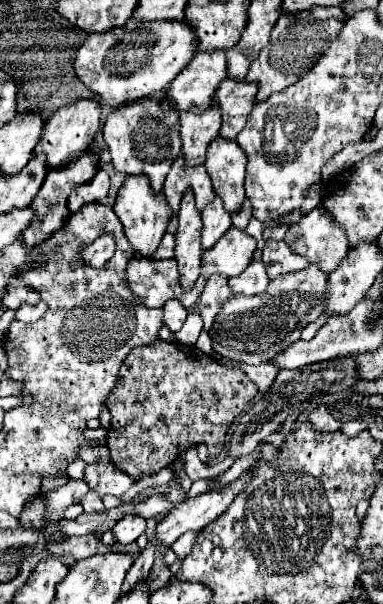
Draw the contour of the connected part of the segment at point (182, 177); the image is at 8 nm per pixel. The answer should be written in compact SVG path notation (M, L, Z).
M179 156L171 164L171 172L167 174L165 184L163 184L163 192L173 208L173 214L177 214L177 210L179 210L179 202L181 202L185 188L193 188L195 202L201 210L215 198L215 190L211 186L211 178L209 178L205 166L201 164L201 166L191 168L185 164L183 156Z

